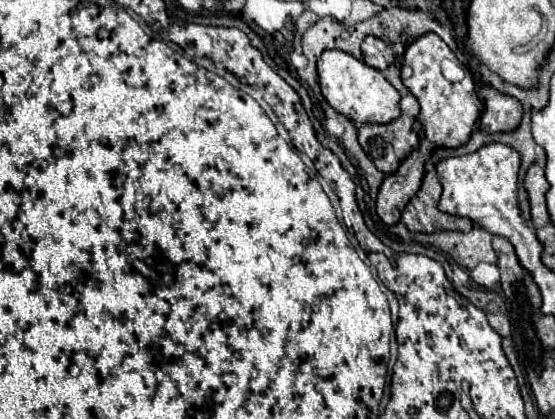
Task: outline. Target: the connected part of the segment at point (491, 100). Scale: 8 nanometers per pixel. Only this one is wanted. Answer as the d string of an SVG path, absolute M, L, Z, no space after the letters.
M482 86L478 90L478 98L484 104L484 110L480 116L482 132L488 132L488 134L510 132L520 124L522 104L516 98L502 94L492 86Z

